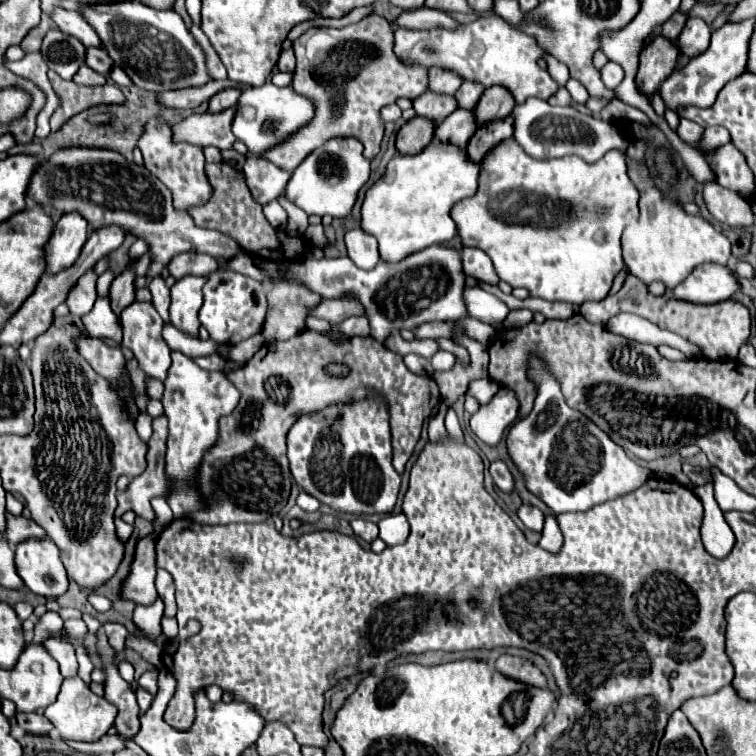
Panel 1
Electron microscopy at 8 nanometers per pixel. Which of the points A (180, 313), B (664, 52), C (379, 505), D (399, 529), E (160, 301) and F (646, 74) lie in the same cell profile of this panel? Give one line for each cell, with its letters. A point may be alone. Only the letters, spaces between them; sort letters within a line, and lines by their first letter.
A
B F
C
D
E

